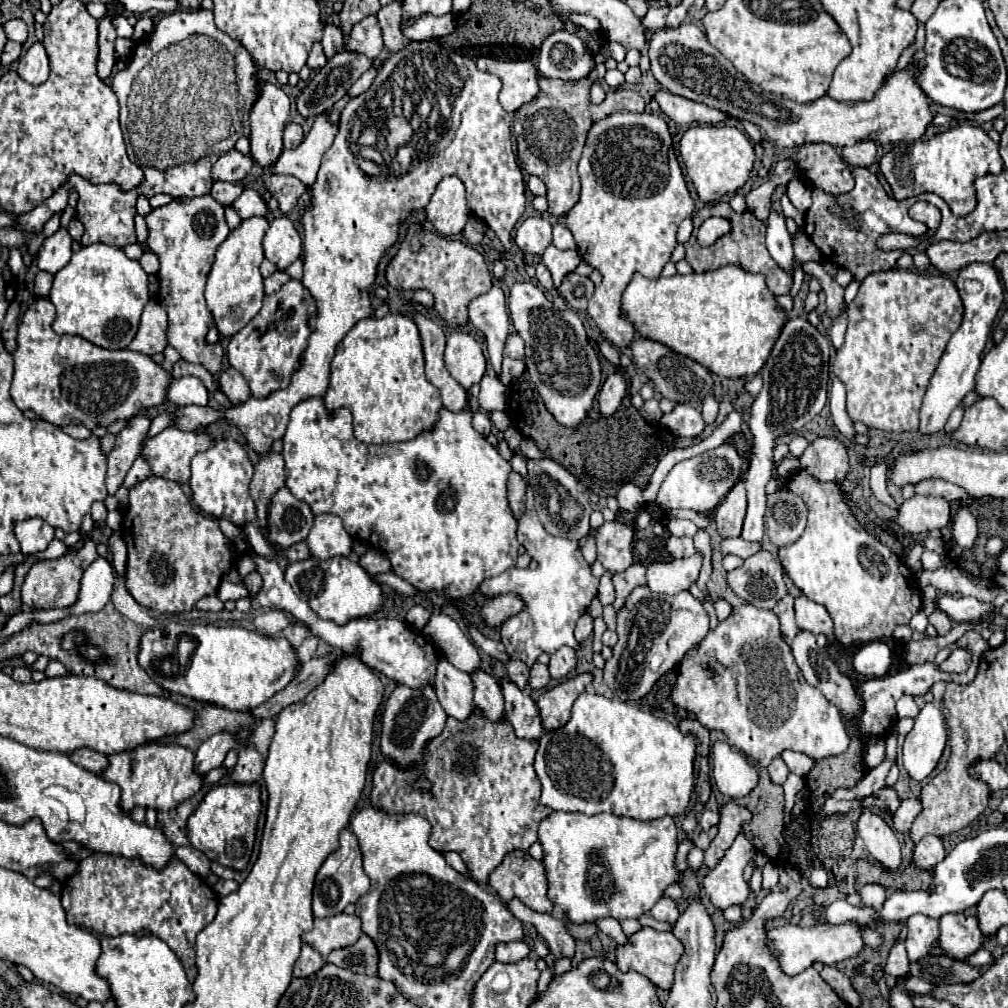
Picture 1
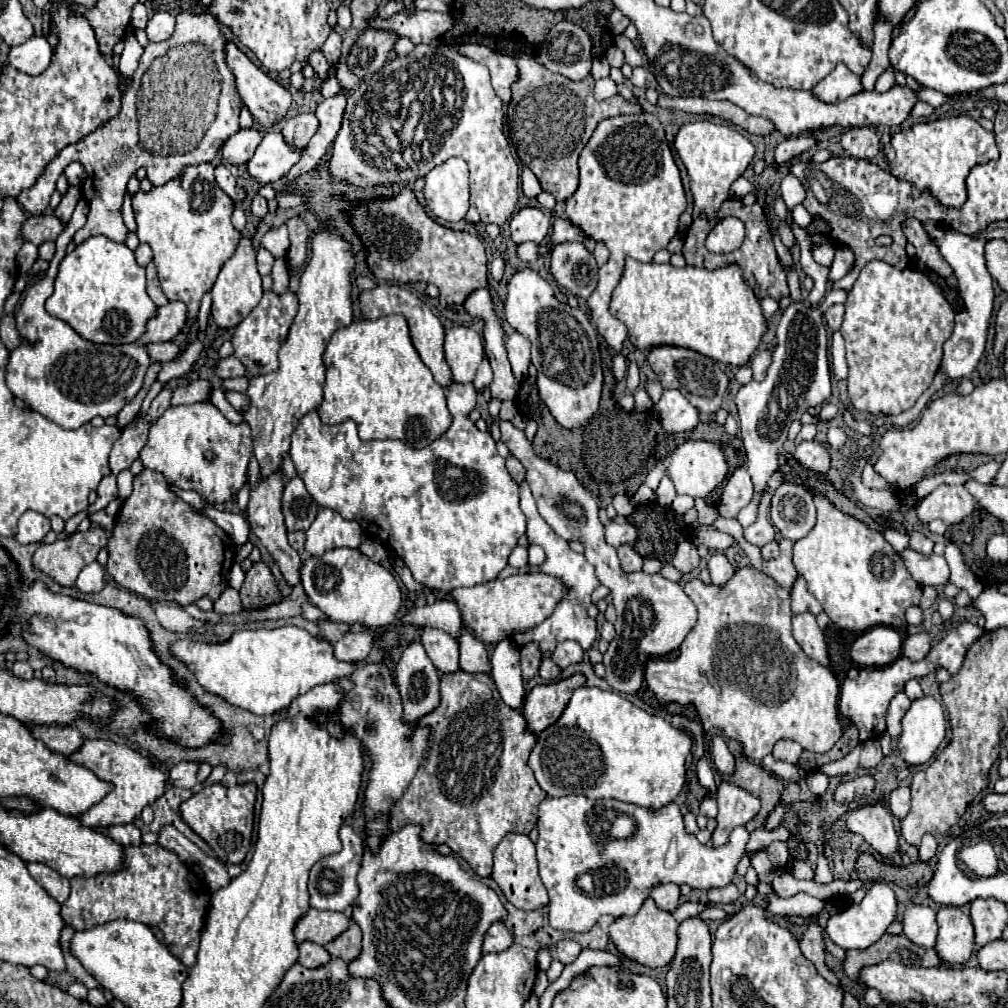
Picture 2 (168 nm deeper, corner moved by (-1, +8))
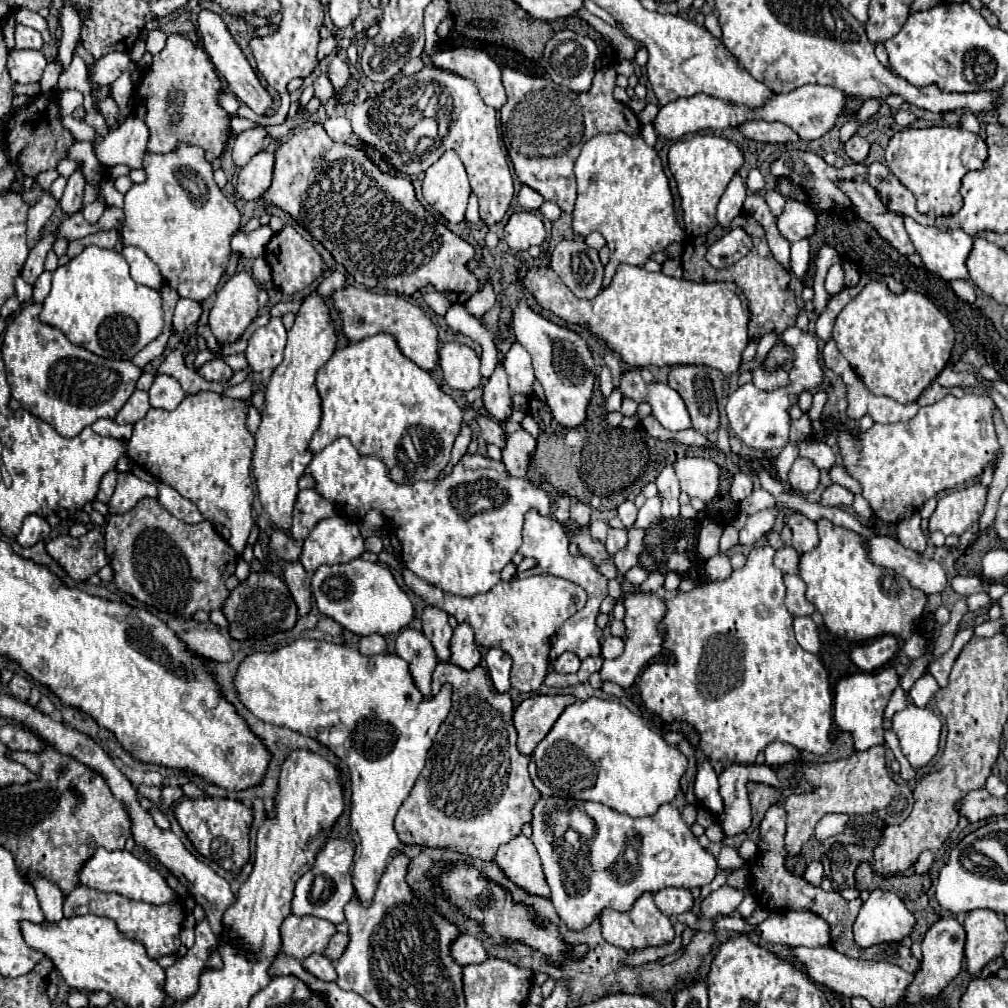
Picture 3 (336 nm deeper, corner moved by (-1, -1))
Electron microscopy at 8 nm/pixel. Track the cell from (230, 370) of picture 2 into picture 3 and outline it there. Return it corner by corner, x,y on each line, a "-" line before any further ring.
212,359
208,363
204,363
198,373
206,379
206,381
228,381
232,377
232,369
222,361
222,359

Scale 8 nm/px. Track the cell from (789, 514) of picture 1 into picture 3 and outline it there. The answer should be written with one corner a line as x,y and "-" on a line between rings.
792,513
792,515
788,515
784,519
784,523
792,527
794,549
800,555
818,547
818,531
816,531
816,523
814,521
804,517
802,513

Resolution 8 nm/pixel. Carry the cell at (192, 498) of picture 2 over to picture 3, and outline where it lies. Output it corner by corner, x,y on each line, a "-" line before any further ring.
130,471
120,473
114,495
108,501
108,511
110,515
128,513
142,497
156,497
156,485
138,479

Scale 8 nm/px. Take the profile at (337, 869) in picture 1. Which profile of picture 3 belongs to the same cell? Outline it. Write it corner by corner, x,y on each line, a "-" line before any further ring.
330,839
322,845
322,849
316,855
314,867
304,873
296,885
294,885
294,897
290,903
292,915
312,915
326,919
330,923
342,923
344,921
344,905
354,897
354,887
350,879
350,865
352,865
354,849
346,839

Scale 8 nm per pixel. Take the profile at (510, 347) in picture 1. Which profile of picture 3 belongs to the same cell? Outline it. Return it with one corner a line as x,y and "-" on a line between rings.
514,343
510,347
510,351
506,353
504,371
508,375
512,395
516,395
516,393
530,395
532,393
532,385
534,385
536,377
534,377
534,371
532,371
530,355
520,343

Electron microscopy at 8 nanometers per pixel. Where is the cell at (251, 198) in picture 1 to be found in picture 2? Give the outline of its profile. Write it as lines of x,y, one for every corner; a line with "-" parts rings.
218,166
216,168
216,182
218,186
234,200
240,202
244,198
244,194
238,194
238,186
236,186
236,178
232,176
232,172
226,166

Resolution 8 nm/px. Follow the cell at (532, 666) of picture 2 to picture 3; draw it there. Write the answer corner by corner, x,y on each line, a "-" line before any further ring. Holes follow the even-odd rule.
396,535
384,537
384,549
394,555
400,563
400,573
404,577
404,583
420,595
428,605
444,607
450,615
458,619
458,623
466,621
472,625
476,644
488,649
498,647
506,651
512,657
512,671
510,671
510,685
512,689
520,693
536,693
540,685
544,683
546,669
548,669
548,653
552,645
552,637
562,627
562,623
572,617
576,611
580,611
586,603
586,591
566,579
560,577
548,577
548,575
534,575
526,579
510,579
510,581
498,581
492,589
480,595
462,597
462,595
450,595
442,591
440,587
434,587
426,583
424,579
416,577
398,557
400,543
-
506,617
512,617
514,621
510,625
504,623

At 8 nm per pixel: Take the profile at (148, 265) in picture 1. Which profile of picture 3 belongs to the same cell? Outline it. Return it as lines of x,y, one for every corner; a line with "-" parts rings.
124,247
122,255
128,261
130,275
132,275
132,279
136,283
146,285
146,287
156,289
156,291
162,289
164,279
160,275
160,269
158,269
158,265
142,249
138,249
138,247

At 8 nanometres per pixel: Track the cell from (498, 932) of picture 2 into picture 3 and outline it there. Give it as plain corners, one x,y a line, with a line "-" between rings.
458,935
450,943
450,955
462,967
470,965
470,963
482,963
488,959
482,941
472,935

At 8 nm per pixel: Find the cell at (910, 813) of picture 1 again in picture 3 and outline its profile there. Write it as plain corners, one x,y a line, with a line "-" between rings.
884,745
870,747
868,751
854,753
848,759
838,759
832,763
794,763
794,767
814,789
806,793
792,793
784,801
784,809
788,813
784,845
788,855
800,853
802,845
814,835
816,823
828,813
868,815
876,811
886,825
900,825
912,811
912,789
906,783
896,783
890,777

